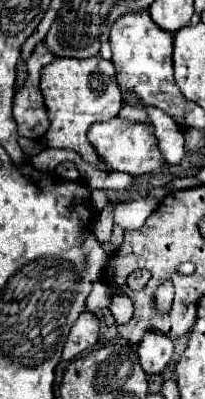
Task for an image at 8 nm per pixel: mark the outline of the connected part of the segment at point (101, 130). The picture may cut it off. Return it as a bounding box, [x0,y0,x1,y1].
[88,118,166,176]

